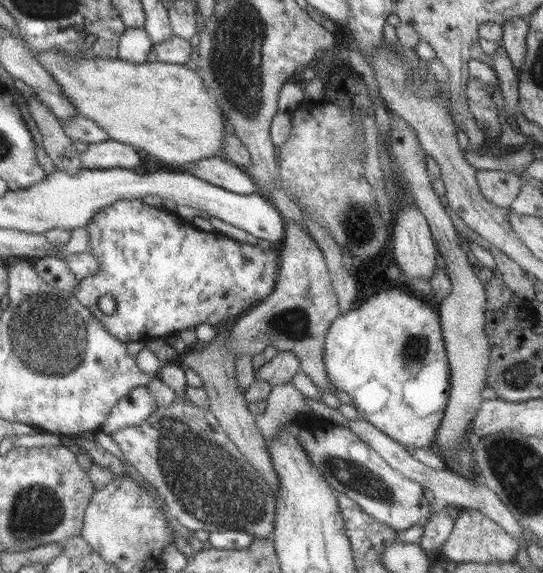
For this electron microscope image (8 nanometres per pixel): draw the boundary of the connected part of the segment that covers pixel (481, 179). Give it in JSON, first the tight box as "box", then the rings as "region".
{"box":[475,170,524,208],"region":[[[479,170],[475,179],[483,198],[501,208],[508,208],[524,183],[512,172],[499,170]]]}

